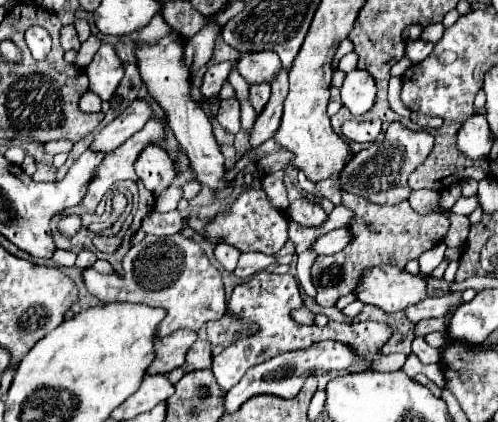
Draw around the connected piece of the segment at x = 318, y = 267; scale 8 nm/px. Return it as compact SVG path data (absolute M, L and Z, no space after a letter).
M342 190L342 204L354 212L350 222L352 240L334 256L318 256L312 266L312 282L318 290L316 302L320 306L336 306L338 298L352 292L362 282L364 270L372 266L392 264L396 268L404 268L408 260L418 258L422 252L440 244L450 228L450 220L446 216L420 216L410 208L408 202L400 202L398 206L378 206L362 196Z

